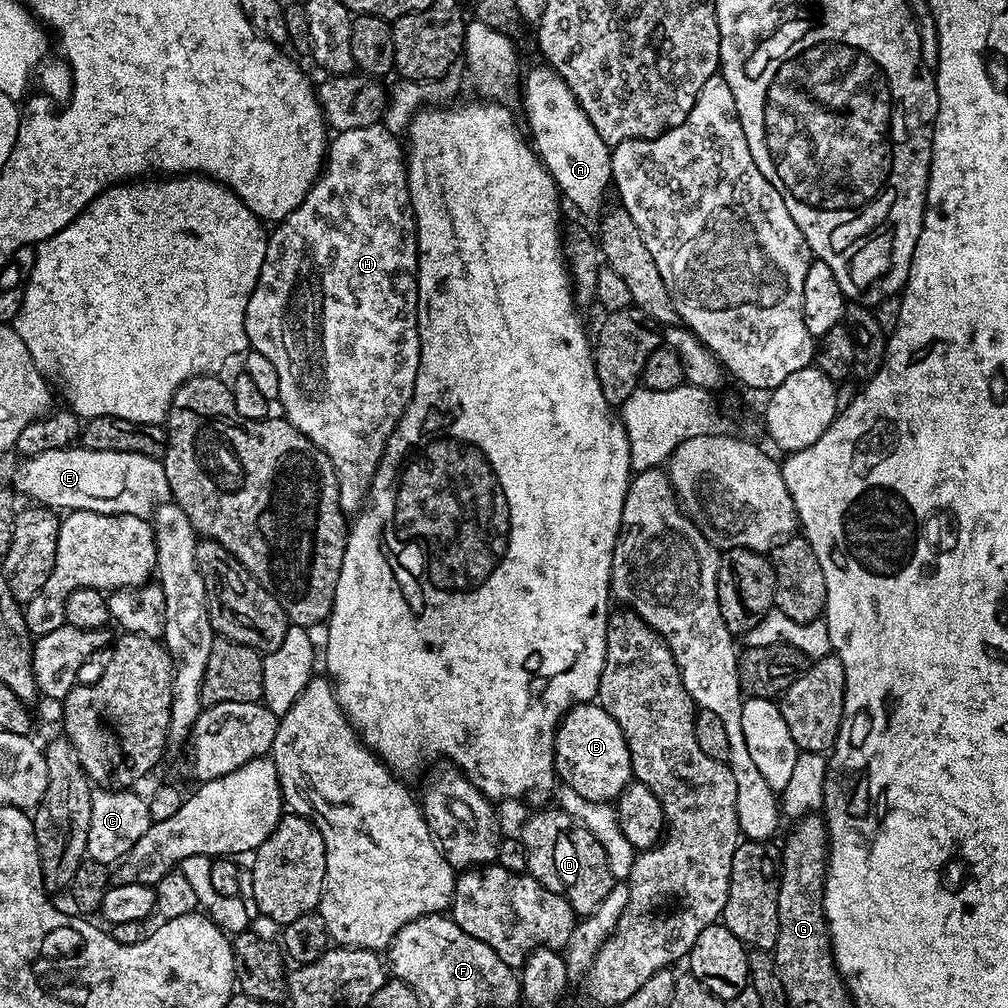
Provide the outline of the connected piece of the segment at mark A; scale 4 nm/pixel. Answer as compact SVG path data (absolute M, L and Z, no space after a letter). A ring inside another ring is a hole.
M543 67L530 69L528 77L522 80L531 147L567 203L569 200L580 212L599 213L605 207L604 195L613 187L612 148L602 142L602 134L594 130L594 122L590 122L586 110L582 110L578 98L559 72Z

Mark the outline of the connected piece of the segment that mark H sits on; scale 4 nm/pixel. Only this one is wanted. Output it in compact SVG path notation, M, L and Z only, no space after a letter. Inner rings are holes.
M377 123L370 126L364 126L362 129L346 130L345 132L337 132L331 137L328 151L326 153L326 163L320 173L316 184L306 194L306 198L298 206L298 210L291 212L285 220L279 221L275 225L276 229L271 229L268 237L268 245L266 246L266 258L262 262L262 270L258 274L258 282L254 286L254 290L248 299L246 306L246 318L244 325L246 326L246 334L248 335L249 345L253 349L260 351L274 364L274 368L278 374L278 390L280 391L278 404L284 407L283 415L287 420L295 426L299 432L306 434L306 438L310 438L310 442L314 442L314 446L318 446L332 460L333 466L336 467L336 478L340 481L340 508L345 514L356 514L365 507L368 493L372 486L372 479L380 465L380 459L384 457L384 448L388 445L390 434L396 428L396 423L400 421L400 415L407 409L408 403L412 400L412 391L416 388L416 375L418 374L418 366L420 365L420 317L418 309L420 308L420 299L418 298L418 290L416 289L416 219L412 213L412 203L410 202L410 194L408 193L408 166L406 163L406 148L402 143L401 137L391 133L390 130L384 128L383 123Z

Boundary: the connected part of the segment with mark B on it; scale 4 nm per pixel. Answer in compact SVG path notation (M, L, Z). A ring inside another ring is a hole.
M599 703L575 705L561 720L556 729L556 775L567 788L599 804L619 800L625 788L633 783L632 759L622 726Z

